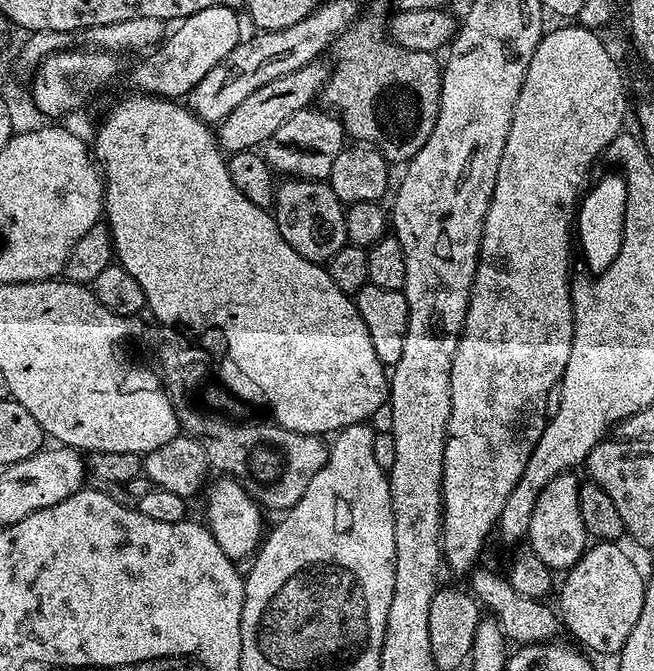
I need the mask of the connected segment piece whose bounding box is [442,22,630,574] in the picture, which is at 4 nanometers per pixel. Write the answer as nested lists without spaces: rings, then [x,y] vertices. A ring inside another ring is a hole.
[[[572,22],[569,28],[556,28],[545,31],[534,50],[534,58],[530,58],[530,66],[526,70],[526,78],[522,82],[522,90],[518,94],[518,102],[514,106],[514,114],[510,122],[510,134],[506,134],[506,146],[502,150],[502,158],[498,162],[498,178],[494,182],[494,194],[490,198],[490,206],[486,210],[482,242],[480,243],[480,260],[476,264],[476,273],[472,283],[470,302],[466,310],[466,322],[458,342],[458,350],[454,354],[454,362],[450,370],[450,422],[448,437],[444,451],[444,473],[442,474],[442,502],[444,503],[444,531],[442,533],[442,560],[445,565],[452,564],[456,572],[471,573],[477,567],[476,559],[484,548],[484,532],[497,527],[500,523],[502,506],[506,506],[506,498],[510,498],[510,490],[518,486],[518,478],[522,478],[522,470],[526,470],[526,462],[530,462],[530,454],[542,438],[542,430],[546,423],[546,394],[559,385],[564,377],[566,362],[570,362],[570,346],[572,345],[572,289],[570,287],[570,256],[568,251],[574,248],[574,217],[577,215],[578,201],[585,187],[584,179],[592,168],[592,163],[599,156],[607,153],[616,136],[621,135],[624,115],[629,115],[630,100],[624,93],[624,76],[616,65],[608,48],[599,40],[597,33],[591,28],[582,28],[579,23]]]

